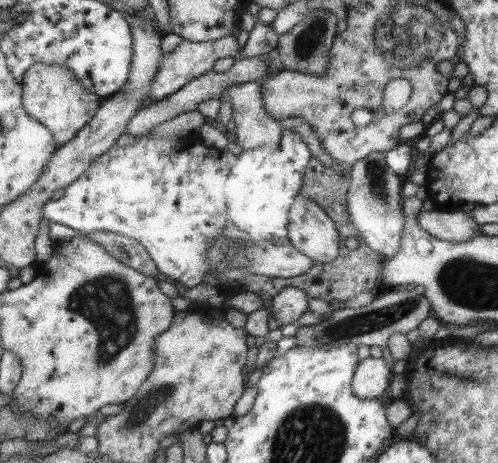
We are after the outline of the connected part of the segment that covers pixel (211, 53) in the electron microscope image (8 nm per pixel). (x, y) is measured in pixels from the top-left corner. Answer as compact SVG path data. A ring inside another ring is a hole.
M229 34L217 40L205 40L205 42L191 42L191 40L181 40L171 53L162 55L158 62L158 68L155 77L151 79L151 87L147 91L147 99L150 102L164 99L166 96L179 90L184 84L191 79L198 78L201 74L212 70L213 63L219 58L232 56L236 58L239 54L236 38Z

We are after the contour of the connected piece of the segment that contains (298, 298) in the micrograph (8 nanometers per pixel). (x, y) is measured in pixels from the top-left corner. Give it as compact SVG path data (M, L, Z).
M283 287L272 299L271 317L279 322L279 328L294 323L297 317L308 311L307 296L303 290L295 287Z

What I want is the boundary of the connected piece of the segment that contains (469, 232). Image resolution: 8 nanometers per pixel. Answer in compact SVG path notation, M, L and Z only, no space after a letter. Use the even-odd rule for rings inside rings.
M453 210L419 211L415 216L419 227L437 240L447 242L465 242L471 236L479 234L479 225L471 219L468 212Z

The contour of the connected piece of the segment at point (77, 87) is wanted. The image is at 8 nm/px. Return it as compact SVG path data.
M36 62L22 79L22 104L27 116L39 121L51 134L57 149L73 138L74 134L95 114L101 99L89 94L77 78L65 68Z

